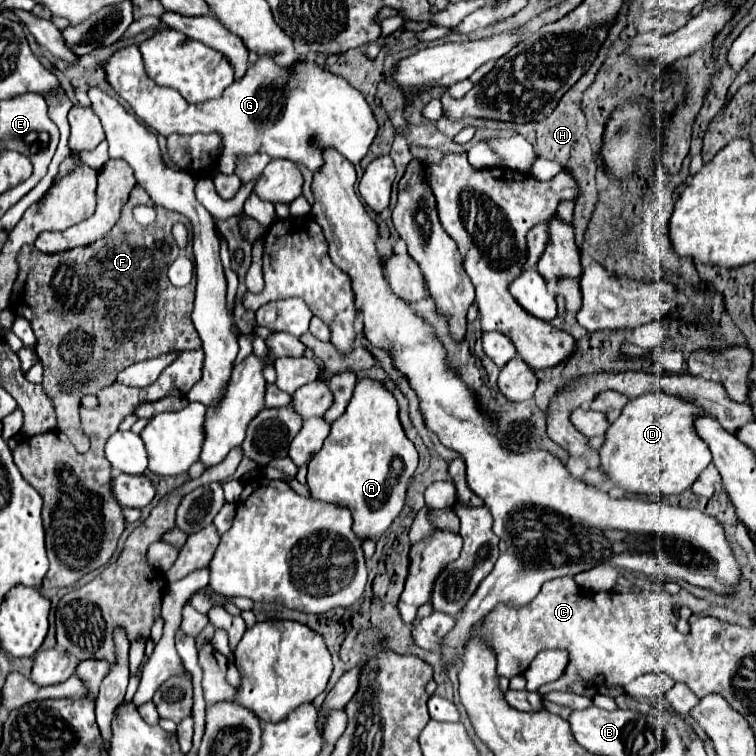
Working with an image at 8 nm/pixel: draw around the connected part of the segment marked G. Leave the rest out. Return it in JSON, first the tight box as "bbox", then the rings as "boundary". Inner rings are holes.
{"bbox":[105,46,377,174],"boundary":[[[137,46],[115,52],[105,64],[105,72],[115,92],[129,102],[137,118],[141,118],[151,130],[163,136],[173,132],[219,132],[223,136],[219,170],[225,174],[233,172],[237,154],[255,152],[265,152],[273,159],[289,158],[295,164],[305,164],[309,170],[317,170],[323,164],[321,148],[325,146],[333,146],[351,164],[357,164],[367,154],[377,132],[377,122],[363,94],[351,88],[345,78],[335,76],[317,64],[309,64],[307,60],[297,64],[293,72],[287,72],[269,56],[259,58],[239,82],[225,88],[221,98],[205,104],[189,104],[177,90],[161,88],[149,80]],[[311,138],[317,140],[315,146],[311,146]]]}

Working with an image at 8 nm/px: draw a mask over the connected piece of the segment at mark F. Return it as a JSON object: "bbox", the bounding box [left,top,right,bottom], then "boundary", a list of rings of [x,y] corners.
{"bbox":[9,186,201,452],"boundary":[[[135,186],[121,210],[119,222],[107,234],[107,242],[97,240],[85,248],[73,248],[57,254],[43,254],[35,246],[23,246],[17,256],[19,274],[13,286],[9,310],[31,322],[31,328],[37,336],[35,352],[45,368],[43,390],[55,406],[57,428],[71,440],[71,444],[79,452],[89,450],[89,438],[83,436],[79,426],[81,396],[95,394],[97,390],[113,384],[117,372],[135,362],[159,358],[169,352],[201,348],[201,338],[191,322],[195,282],[185,288],[175,288],[167,278],[167,268],[179,254],[171,228],[175,222],[189,224],[189,220],[177,212],[157,208],[155,222],[141,226],[133,218],[133,208],[139,204],[151,206],[153,202],[141,186]]]}

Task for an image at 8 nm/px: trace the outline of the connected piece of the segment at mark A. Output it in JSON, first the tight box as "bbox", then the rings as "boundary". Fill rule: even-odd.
{"bbox":[307,378,417,538],"boundary":[[[361,378],[345,414],[331,424],[329,438],[307,464],[307,486],[313,498],[349,508],[359,538],[381,536],[403,508],[417,460],[417,450],[399,422],[395,396],[379,380]]]}

